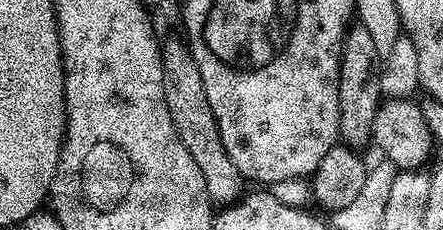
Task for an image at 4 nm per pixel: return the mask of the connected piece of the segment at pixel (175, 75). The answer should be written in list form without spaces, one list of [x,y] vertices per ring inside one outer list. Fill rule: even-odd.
[[[181,35],[178,36],[163,39],[160,44],[162,85],[164,98],[168,102],[168,114],[172,114],[176,134],[180,134],[180,140],[184,142],[188,154],[192,154],[196,166],[200,166],[200,174],[204,174],[211,205],[231,206],[238,203],[244,195],[244,177],[236,168],[236,162],[232,162],[232,158],[228,156],[228,150],[224,148],[224,142],[220,138],[212,106],[208,106],[208,94],[204,94],[200,66],[196,66],[196,58],[190,52],[189,43]]]

